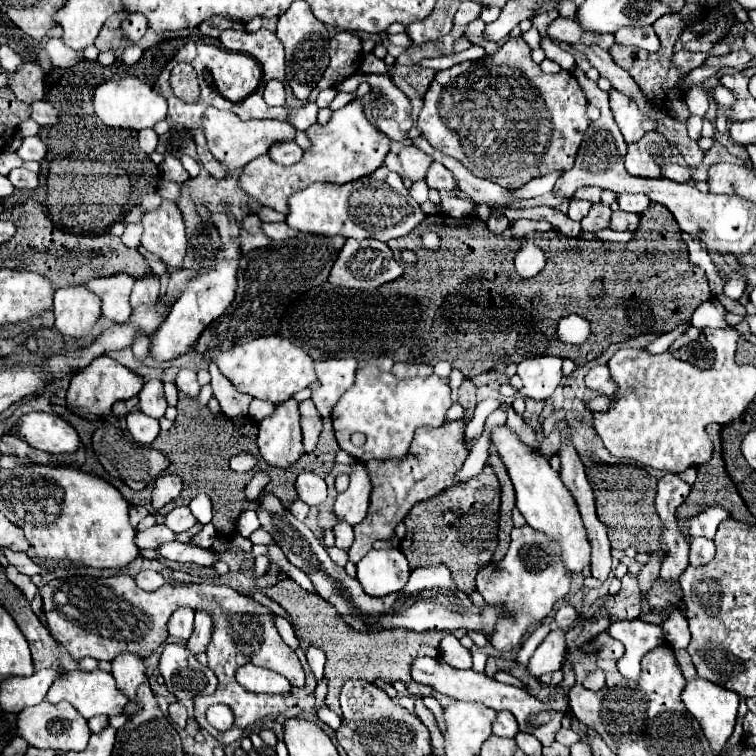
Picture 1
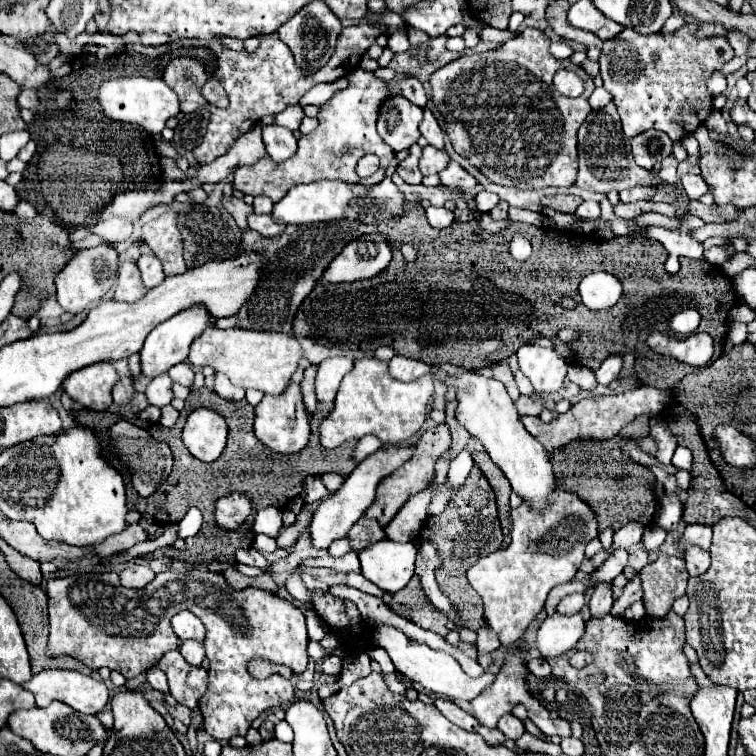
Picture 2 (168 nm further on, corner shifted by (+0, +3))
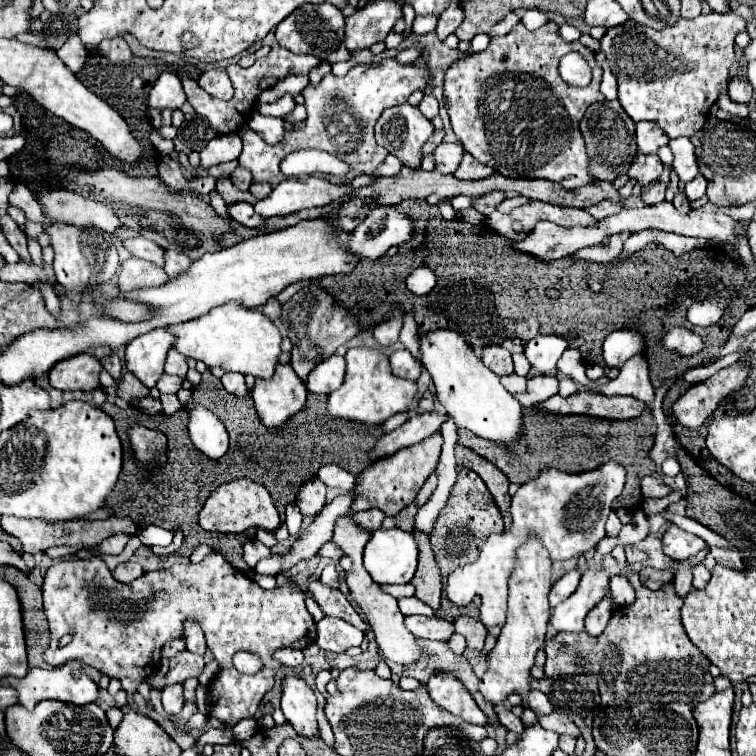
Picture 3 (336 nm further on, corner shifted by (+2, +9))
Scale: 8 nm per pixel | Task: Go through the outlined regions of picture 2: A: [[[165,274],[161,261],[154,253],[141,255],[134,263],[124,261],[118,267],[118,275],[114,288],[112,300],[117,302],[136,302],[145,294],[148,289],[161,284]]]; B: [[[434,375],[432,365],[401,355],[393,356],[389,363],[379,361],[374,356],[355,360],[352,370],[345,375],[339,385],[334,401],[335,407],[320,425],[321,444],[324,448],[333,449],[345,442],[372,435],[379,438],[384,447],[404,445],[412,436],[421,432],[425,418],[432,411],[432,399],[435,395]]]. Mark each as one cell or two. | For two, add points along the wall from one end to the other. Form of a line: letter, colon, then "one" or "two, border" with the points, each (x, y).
A: two, border (136, 263), (141, 282), (147, 289)
B: two, border (388, 363), (388, 373), (403, 381), (409, 381), (428, 372), (431, 373)

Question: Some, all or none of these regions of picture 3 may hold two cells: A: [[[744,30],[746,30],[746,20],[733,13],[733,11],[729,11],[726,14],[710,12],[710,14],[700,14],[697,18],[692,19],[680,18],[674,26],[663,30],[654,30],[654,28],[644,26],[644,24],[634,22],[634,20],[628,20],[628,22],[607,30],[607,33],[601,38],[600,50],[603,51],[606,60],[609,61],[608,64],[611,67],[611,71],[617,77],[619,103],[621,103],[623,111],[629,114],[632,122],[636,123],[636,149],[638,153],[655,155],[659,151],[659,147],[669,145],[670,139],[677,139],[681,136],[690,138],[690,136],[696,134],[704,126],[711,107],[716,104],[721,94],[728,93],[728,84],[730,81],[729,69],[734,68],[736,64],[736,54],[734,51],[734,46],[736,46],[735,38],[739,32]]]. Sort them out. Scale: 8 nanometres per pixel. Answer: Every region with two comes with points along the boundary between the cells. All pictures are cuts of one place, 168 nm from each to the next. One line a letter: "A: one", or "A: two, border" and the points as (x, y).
A: two, border (636, 123), (642, 120), (650, 120), (657, 124), (669, 139)

